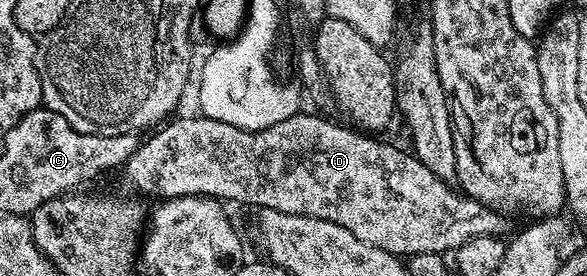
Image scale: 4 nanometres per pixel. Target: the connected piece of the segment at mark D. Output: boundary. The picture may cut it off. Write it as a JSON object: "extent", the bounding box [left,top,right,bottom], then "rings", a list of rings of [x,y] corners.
{"extent":[125,112,509,256],"rings":[[[306,112],[289,116],[289,120],[281,120],[281,124],[273,124],[264,130],[233,128],[233,124],[221,124],[221,120],[202,116],[179,117],[172,117],[147,136],[152,138],[144,137],[138,152],[127,161],[125,173],[140,190],[140,195],[160,194],[158,197],[166,200],[186,194],[202,194],[227,204],[235,201],[243,206],[304,214],[341,224],[341,228],[349,228],[357,240],[398,256],[417,253],[446,255],[473,240],[473,236],[506,235],[509,220],[506,213],[479,203],[450,182],[443,182],[429,172],[414,153],[406,150],[406,154],[387,142],[377,142],[373,139],[376,137],[368,136],[350,125],[338,126],[327,118],[318,118]]]}

